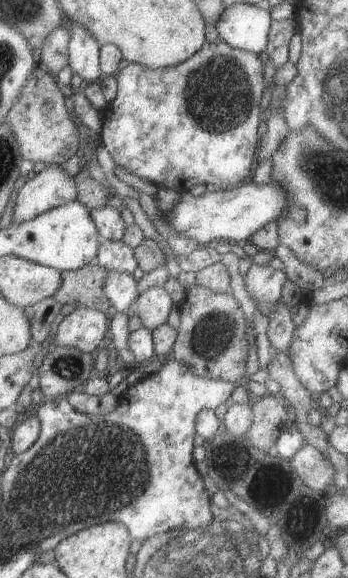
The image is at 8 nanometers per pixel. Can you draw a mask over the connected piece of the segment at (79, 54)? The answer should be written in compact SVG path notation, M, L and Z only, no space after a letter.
M68 23L71 31L69 47L70 67L85 83L99 83L104 77L101 68L101 45L98 40L79 24Z

